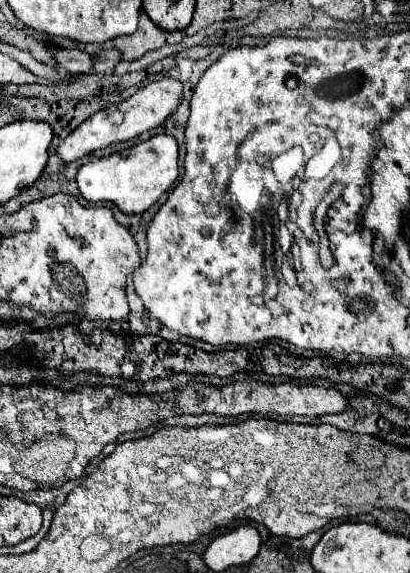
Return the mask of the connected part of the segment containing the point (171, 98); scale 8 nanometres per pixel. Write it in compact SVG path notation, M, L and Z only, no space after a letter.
M161 79L161 81L149 83L147 87L137 91L133 97L129 97L117 105L111 105L107 109L101 109L95 115L91 115L89 119L85 119L57 147L57 157L63 163L71 163L71 161L77 161L77 159L81 159L97 149L103 149L111 143L129 141L133 137L137 137L139 133L161 125L177 109L177 105L181 101L181 93L183 93L183 85L181 85L181 81L175 81L175 79Z

